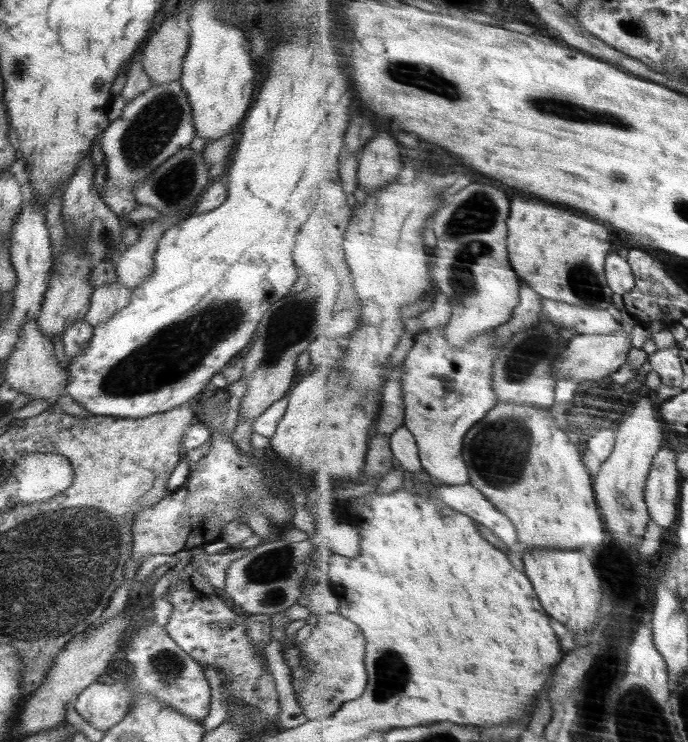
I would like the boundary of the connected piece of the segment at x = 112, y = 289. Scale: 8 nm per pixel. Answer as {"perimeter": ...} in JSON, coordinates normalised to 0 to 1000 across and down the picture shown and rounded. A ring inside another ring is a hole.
{"perimeter":[[[170,377],[137,388],[131,398],[129,416],[124,433],[131,439],[142,439],[147,434],[163,429],[189,404],[190,389]]]}

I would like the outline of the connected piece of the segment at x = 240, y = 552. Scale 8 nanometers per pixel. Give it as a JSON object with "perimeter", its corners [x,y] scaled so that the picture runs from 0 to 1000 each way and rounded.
{"perimeter":[[[297,736],[282,737],[282,747],[278,749],[278,760],[289,768],[294,776],[313,792],[324,795],[328,786],[328,770],[336,757],[352,752],[362,745],[362,740],[343,740],[336,745],[304,747],[297,743]]]}

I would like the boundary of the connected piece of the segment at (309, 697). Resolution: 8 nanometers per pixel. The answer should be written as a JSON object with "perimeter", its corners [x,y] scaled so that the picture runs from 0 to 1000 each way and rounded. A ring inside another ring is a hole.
{"perimeter":[[[497,826],[461,830],[459,837],[439,848],[432,869],[440,884],[439,898],[449,906],[438,929],[432,930],[433,949],[448,972],[485,965],[500,947],[520,943],[535,927],[532,871],[535,863],[522,841]]]}

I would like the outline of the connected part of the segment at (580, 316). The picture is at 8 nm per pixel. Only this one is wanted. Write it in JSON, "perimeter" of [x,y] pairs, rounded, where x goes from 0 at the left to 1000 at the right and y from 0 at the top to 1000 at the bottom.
{"perimeter":[[[794,400],[789,402],[788,431],[791,430],[817,441],[837,443],[843,451],[895,450],[903,443],[903,434],[884,418],[846,415]]]}

